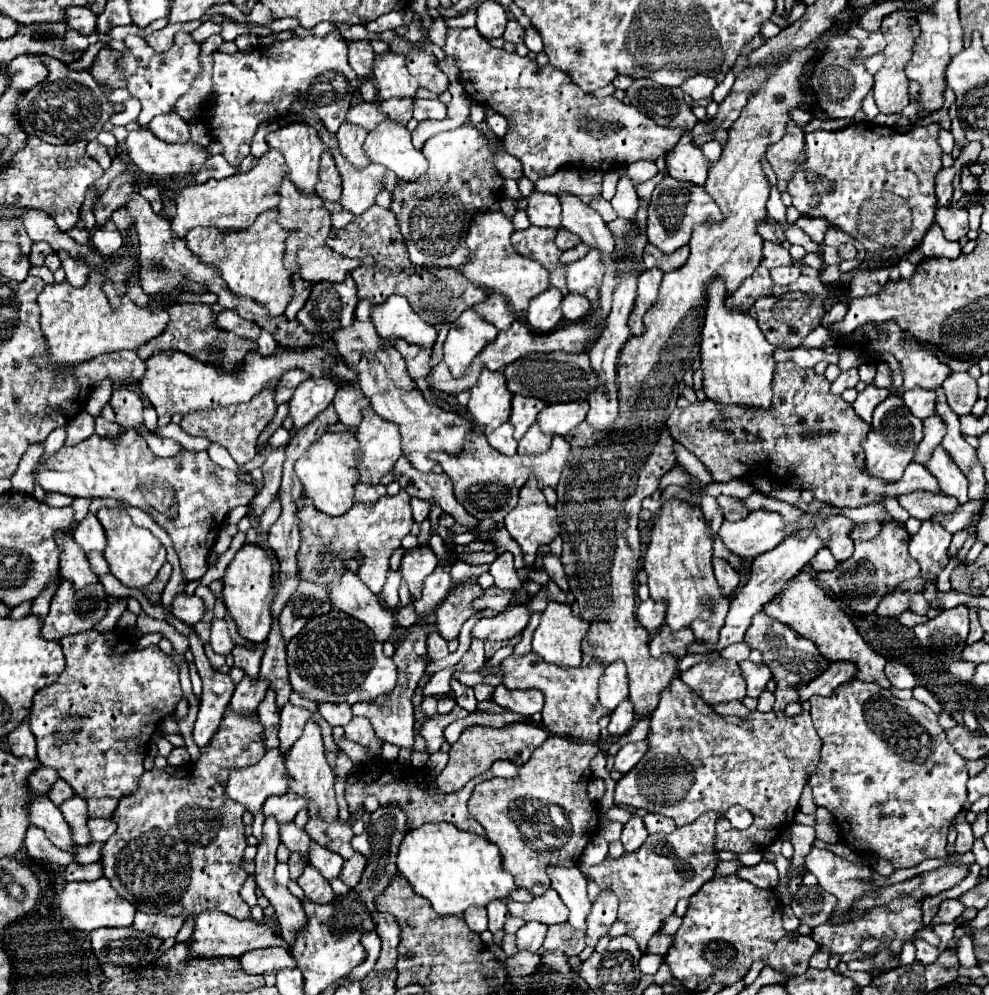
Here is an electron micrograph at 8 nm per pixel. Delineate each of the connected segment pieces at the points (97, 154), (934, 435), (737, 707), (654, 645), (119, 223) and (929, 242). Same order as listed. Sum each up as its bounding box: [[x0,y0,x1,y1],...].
[[86,139,112,170],[913,416,945,464],[715,702,751,718],[649,626,693,658],[111,208,133,230],[921,224,961,258]]

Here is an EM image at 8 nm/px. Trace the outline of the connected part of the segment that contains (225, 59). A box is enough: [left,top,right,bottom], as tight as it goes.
[207,34,359,166]

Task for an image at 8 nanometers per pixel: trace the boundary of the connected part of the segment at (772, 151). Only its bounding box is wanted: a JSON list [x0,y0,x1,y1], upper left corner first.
[765,120,805,192]

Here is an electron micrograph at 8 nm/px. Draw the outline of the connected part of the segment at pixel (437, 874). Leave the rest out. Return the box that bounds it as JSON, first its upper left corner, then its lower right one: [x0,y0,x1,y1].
[397,824,517,914]

